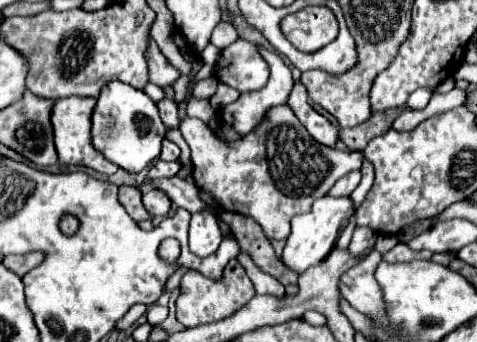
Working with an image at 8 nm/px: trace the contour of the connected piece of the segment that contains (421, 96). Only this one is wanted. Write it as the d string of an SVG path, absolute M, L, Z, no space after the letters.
M418 88L416 92L412 92L412 94L410 94L410 98L406 100L404 108L406 108L406 110L422 110L422 108L428 104L430 96L432 96L432 90Z

